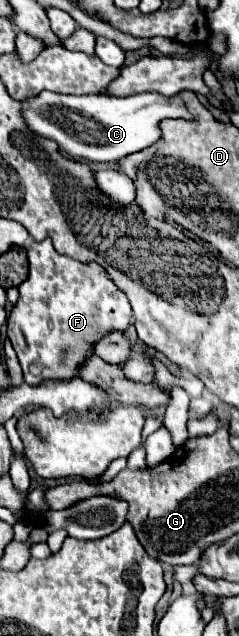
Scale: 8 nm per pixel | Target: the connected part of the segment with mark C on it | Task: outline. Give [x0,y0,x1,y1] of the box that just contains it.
[24,91,194,163]

